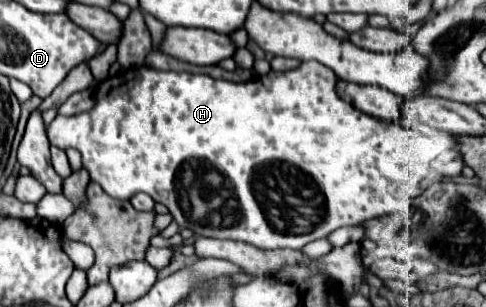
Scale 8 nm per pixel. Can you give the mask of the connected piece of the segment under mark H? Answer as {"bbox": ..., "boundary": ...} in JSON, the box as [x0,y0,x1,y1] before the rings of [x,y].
{"bbox":[48,61,434,249],"boundary":[[[308,61],[302,63],[298,69],[276,73],[270,71],[264,77],[246,81],[246,83],[232,83],[224,79],[212,79],[208,75],[192,75],[192,73],[176,73],[176,71],[160,71],[152,69],[148,65],[142,65],[138,69],[130,69],[124,75],[110,77],[102,81],[96,87],[96,103],[90,111],[72,115],[72,117],[56,117],[50,123],[48,139],[52,145],[60,149],[78,149],[82,153],[82,163],[90,173],[90,181],[96,181],[108,195],[116,199],[130,199],[136,193],[148,193],[156,203],[162,203],[172,213],[174,221],[182,229],[192,229],[196,235],[202,237],[214,237],[214,239],[234,239],[250,243],[258,249],[302,249],[310,241],[322,239],[328,233],[348,227],[348,225],[360,225],[362,221],[368,221],[372,217],[380,217],[394,211],[394,199],[412,201],[418,197],[432,181],[434,181],[434,169],[432,169],[432,139],[414,137],[408,129],[404,129],[398,123],[382,123],[376,117],[370,117],[354,105],[346,103],[338,95],[338,81],[340,77],[332,73],[332,69]]]}

